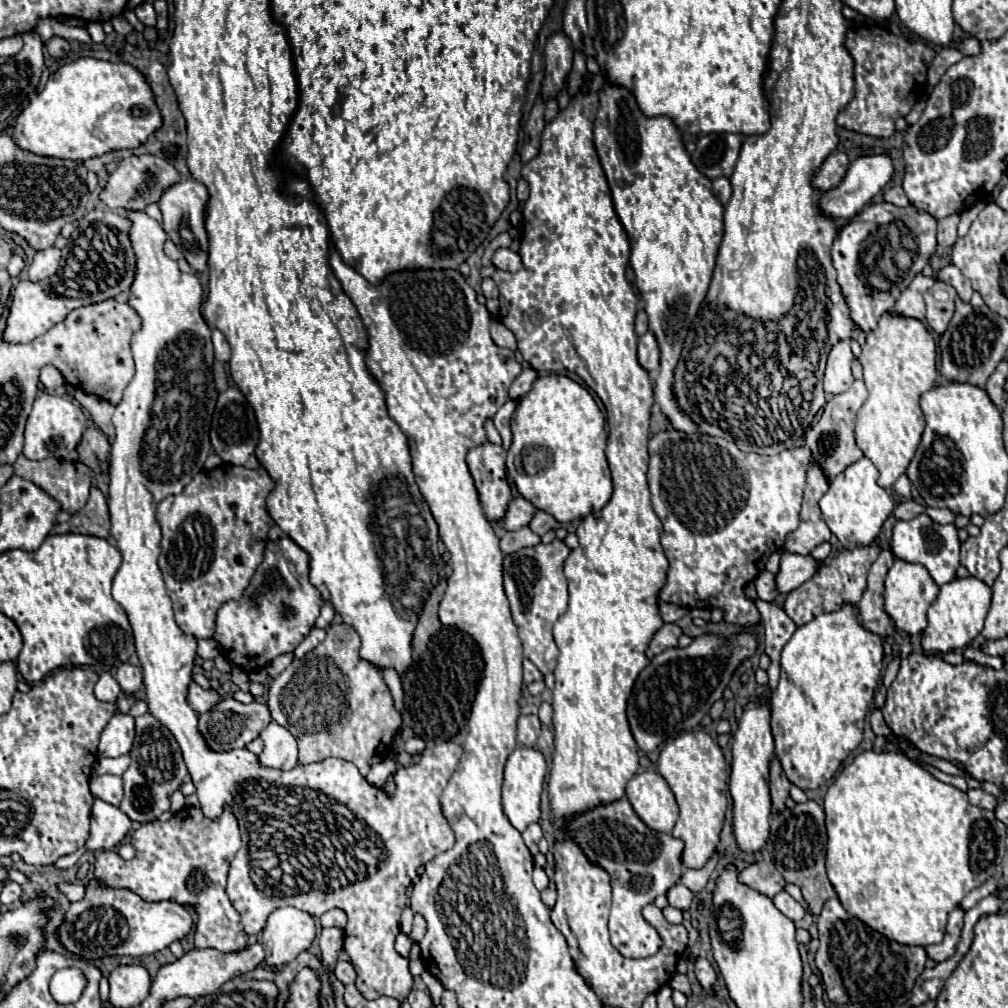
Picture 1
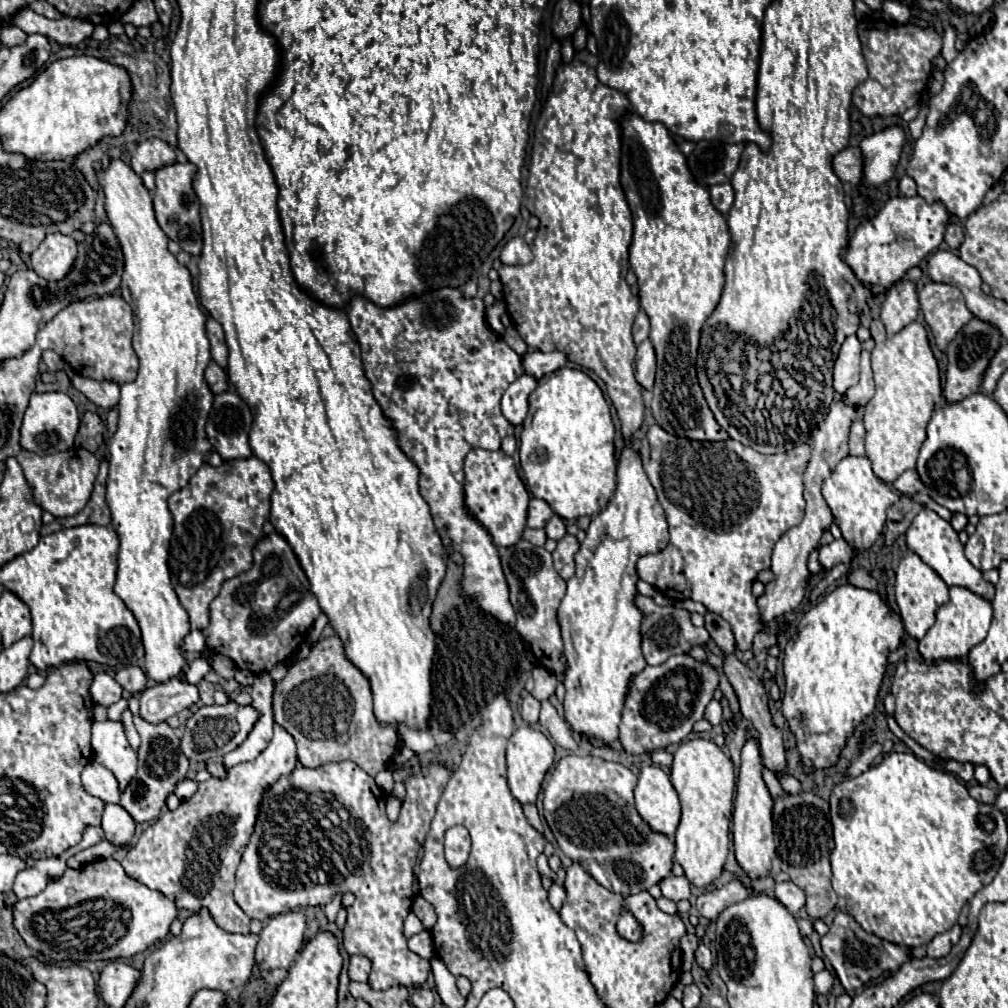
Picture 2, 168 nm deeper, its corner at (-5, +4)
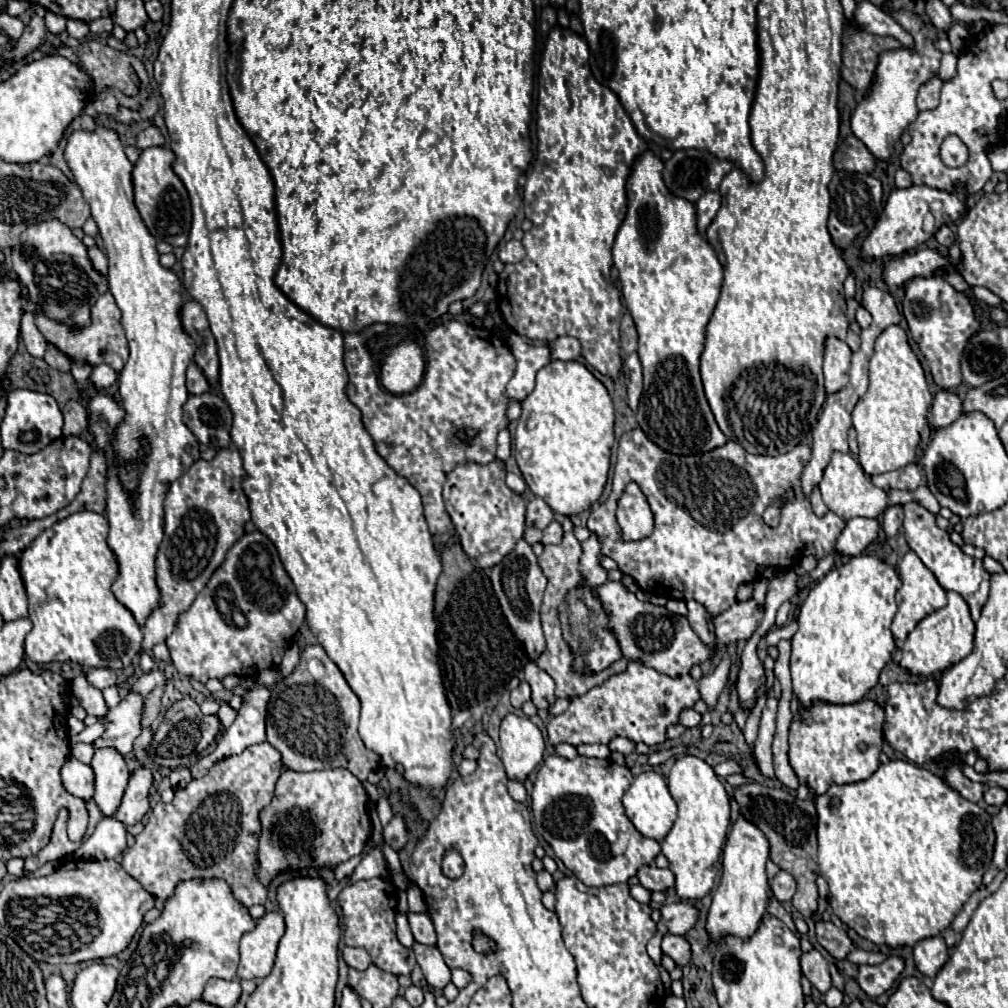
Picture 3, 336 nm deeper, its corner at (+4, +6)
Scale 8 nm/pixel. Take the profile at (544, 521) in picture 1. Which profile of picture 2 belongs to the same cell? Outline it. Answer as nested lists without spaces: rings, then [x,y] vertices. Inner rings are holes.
[[[555,514],[555,516],[547,522],[545,532],[547,532],[549,538],[553,538],[553,540],[561,540],[561,538],[565,536],[565,522]]]

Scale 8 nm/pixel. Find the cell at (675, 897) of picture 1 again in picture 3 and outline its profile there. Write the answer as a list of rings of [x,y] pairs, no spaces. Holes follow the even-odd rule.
[[[642,866],[638,870],[638,880],[640,884],[646,888],[646,890],[668,890],[674,886],[674,874],[668,870],[668,868],[658,868],[658,866]]]

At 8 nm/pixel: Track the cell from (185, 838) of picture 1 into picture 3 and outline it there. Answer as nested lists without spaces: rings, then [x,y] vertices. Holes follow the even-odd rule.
[[[268,742],[250,746],[250,748],[246,748],[242,754],[224,758],[222,762],[216,762],[216,764],[210,768],[210,772],[208,772],[206,776],[202,776],[202,778],[198,778],[198,780],[192,780],[192,782],[190,782],[186,788],[182,788],[182,790],[176,790],[176,796],[174,796],[174,800],[172,800],[170,804],[160,802],[160,804],[154,806],[154,810],[152,810],[152,814],[150,814],[150,822],[144,826],[142,834],[136,836],[134,846],[126,848],[126,852],[124,852],[124,856],[122,856],[122,866],[124,866],[124,870],[126,870],[132,878],[136,878],[152,896],[156,896],[156,898],[160,898],[160,900],[172,896],[176,884],[178,884],[180,880],[188,880],[188,878],[214,878],[214,876],[216,876],[216,878],[224,878],[226,882],[256,882],[256,884],[262,884],[262,882],[258,880],[258,876],[256,876],[256,868],[258,868],[258,836],[256,836],[256,834],[258,834],[258,814],[260,814],[262,808],[266,808],[266,806],[270,804],[270,800],[272,800],[272,796],[274,796],[274,784],[276,784],[276,780],[278,780],[278,776],[280,776],[280,768],[282,768],[280,752],[278,752],[276,748],[272,748]]]

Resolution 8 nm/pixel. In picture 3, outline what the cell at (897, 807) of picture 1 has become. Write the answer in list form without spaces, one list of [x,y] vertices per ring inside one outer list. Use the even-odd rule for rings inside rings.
[[[890,760],[886,764],[880,764],[880,768],[868,780],[846,786],[830,786],[830,790],[816,800],[816,812],[818,812],[818,868],[830,886],[828,902],[834,914],[848,928],[856,930],[862,938],[874,942],[876,946],[890,946],[890,948],[914,946],[924,938],[940,936],[952,924],[954,916],[962,910],[972,892],[976,892],[982,886],[982,876],[988,870],[994,852],[994,830],[990,824],[990,814],[982,806],[964,800],[942,778],[904,760]]]

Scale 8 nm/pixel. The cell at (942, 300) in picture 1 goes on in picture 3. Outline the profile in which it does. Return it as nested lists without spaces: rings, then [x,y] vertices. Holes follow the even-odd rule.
[[[940,276],[914,278],[906,288],[902,312],[908,322],[912,338],[916,340],[920,352],[928,362],[934,382],[942,390],[956,390],[962,384],[960,354],[964,350],[966,340],[980,328],[980,318],[976,316],[972,300],[966,294],[954,290]]]

